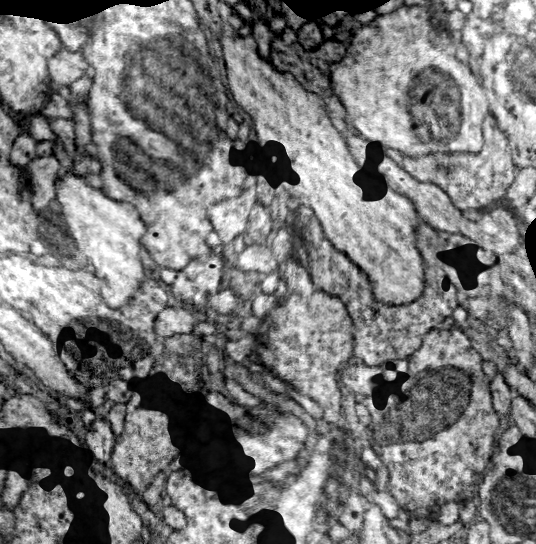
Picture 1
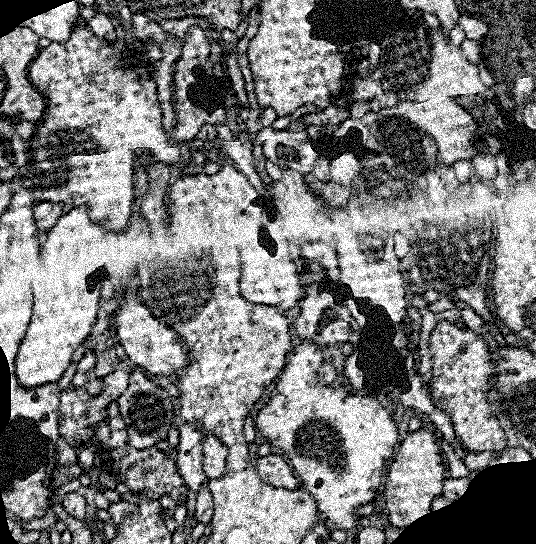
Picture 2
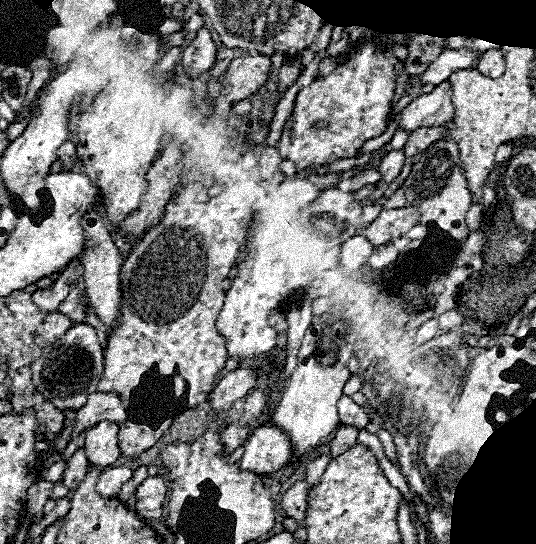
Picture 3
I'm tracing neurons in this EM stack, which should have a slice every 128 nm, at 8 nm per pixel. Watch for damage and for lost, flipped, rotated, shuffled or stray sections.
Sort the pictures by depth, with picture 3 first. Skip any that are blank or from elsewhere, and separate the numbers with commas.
3, 2, 1

